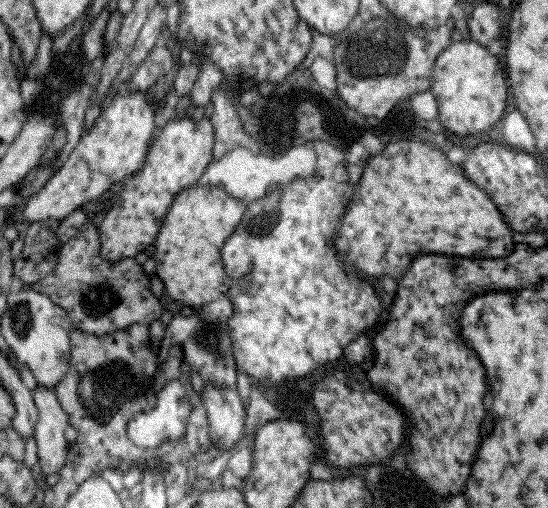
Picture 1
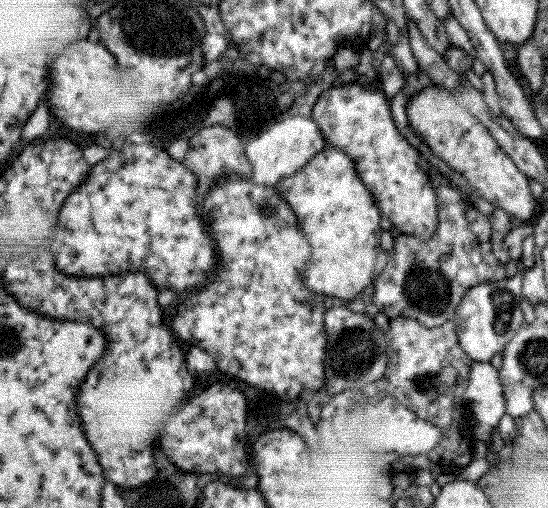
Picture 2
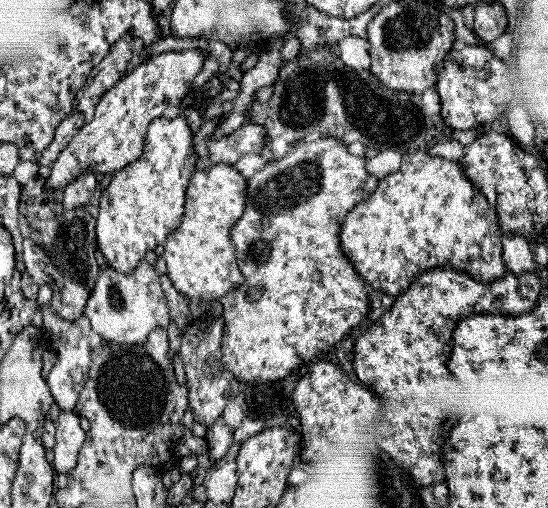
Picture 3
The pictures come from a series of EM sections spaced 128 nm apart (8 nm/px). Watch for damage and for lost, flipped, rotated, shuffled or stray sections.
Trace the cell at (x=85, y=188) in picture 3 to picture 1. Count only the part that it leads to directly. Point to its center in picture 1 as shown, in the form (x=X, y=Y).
(x=68, y=228)

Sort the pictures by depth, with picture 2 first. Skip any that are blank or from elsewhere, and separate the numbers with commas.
2, 1, 3

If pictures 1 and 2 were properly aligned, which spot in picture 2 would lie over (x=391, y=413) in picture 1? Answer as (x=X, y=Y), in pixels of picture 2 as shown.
(x=175, y=420)

